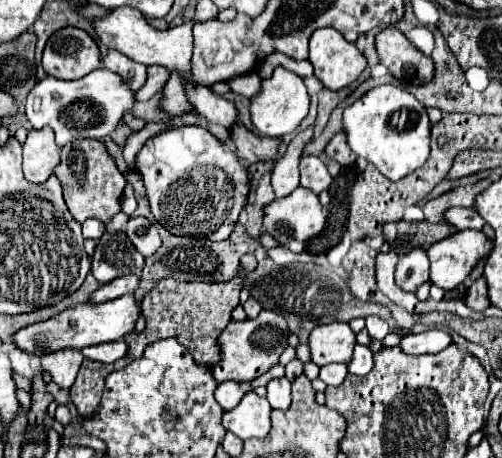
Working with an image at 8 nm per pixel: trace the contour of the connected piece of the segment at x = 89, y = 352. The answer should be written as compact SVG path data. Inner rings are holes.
M123 339L113 341L113 343L101 343L101 345L93 345L93 347L85 347L81 349L85 359L93 359L93 361L103 361L103 363L115 363L117 359L121 359L127 351L127 345Z

